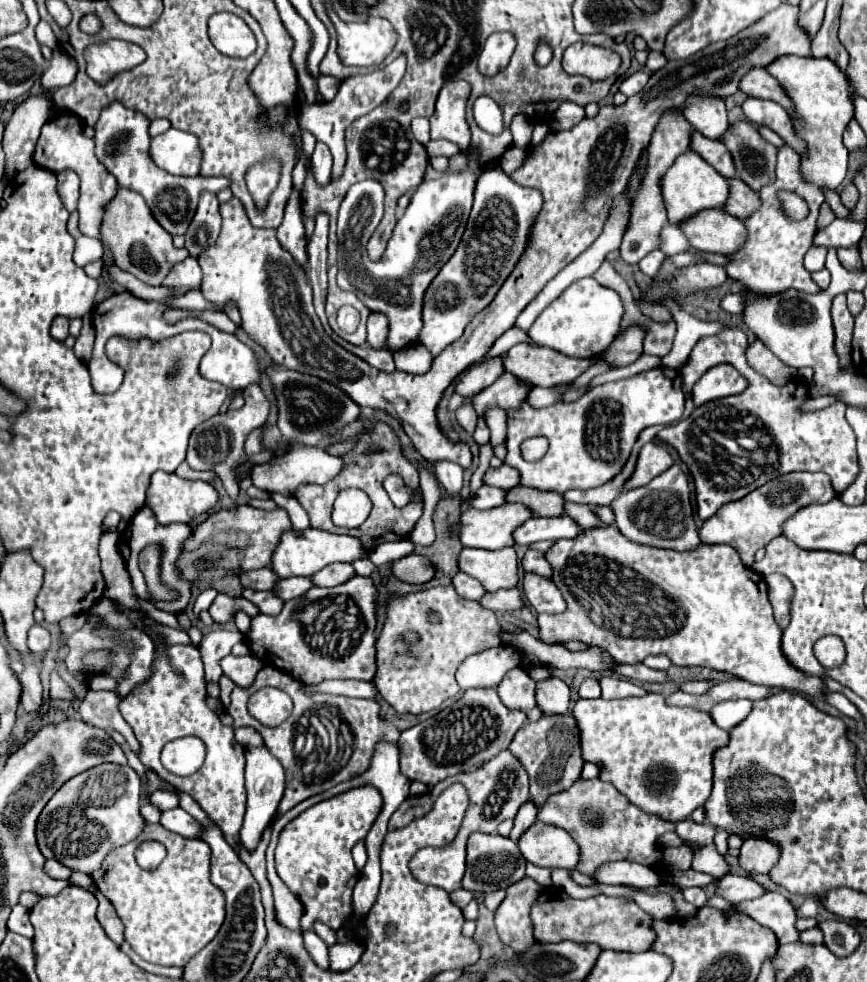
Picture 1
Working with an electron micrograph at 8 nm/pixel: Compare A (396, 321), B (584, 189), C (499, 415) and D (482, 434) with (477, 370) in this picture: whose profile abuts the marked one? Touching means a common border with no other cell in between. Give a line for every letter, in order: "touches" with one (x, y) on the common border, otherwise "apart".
A: apart
B: touches (469, 367)
C: apart
D: apart

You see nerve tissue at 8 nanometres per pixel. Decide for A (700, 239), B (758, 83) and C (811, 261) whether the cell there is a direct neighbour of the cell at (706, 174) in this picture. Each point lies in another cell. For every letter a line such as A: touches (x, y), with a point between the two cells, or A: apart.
A: touches (699, 212)
B: apart
C: apart

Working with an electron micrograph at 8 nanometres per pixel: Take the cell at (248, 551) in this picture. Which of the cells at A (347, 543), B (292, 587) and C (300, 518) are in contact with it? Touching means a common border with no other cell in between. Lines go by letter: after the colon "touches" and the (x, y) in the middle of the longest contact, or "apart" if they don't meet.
A: touches (277, 544)
B: apart
C: touches (287, 515)

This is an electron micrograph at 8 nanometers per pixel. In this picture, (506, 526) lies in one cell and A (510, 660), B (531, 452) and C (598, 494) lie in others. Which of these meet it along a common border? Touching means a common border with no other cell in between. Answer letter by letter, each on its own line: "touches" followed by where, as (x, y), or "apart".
A: apart
B: apart
C: apart

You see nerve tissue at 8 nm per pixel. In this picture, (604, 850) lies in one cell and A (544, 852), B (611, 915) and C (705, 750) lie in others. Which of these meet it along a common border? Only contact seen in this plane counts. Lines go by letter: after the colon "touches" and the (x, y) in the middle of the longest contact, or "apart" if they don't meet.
A: touches (568, 833)
B: apart
C: touches (634, 803)

